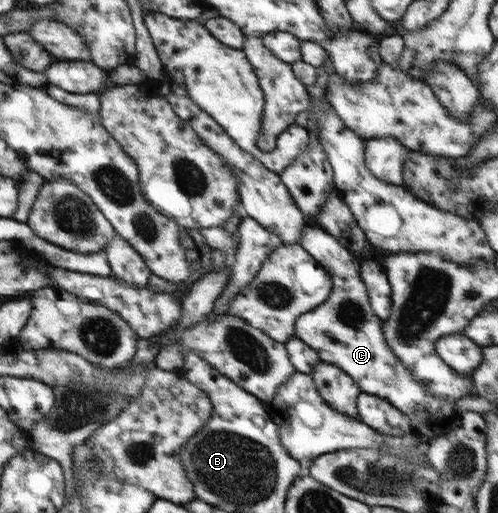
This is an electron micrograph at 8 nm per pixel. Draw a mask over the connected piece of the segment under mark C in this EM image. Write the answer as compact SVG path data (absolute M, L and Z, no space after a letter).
M308 221L301 230L297 243L311 253L319 264L324 264L328 272L332 272L332 300L328 300L328 304L319 304L320 308L304 312L300 320L295 320L295 337L311 347L322 363L334 364L343 369L362 392L379 396L395 405L408 417L414 433L426 436L429 442L449 437L462 421L454 411L453 401L432 396L411 377L411 373L391 351L383 336L382 320L371 308L366 285L348 250L324 229Z

